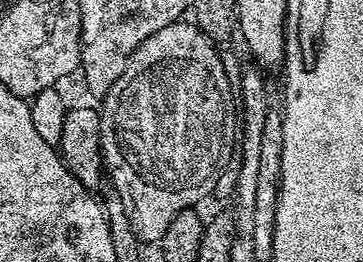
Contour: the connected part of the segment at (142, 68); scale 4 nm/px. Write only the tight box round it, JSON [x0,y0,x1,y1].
[100,19,239,242]

